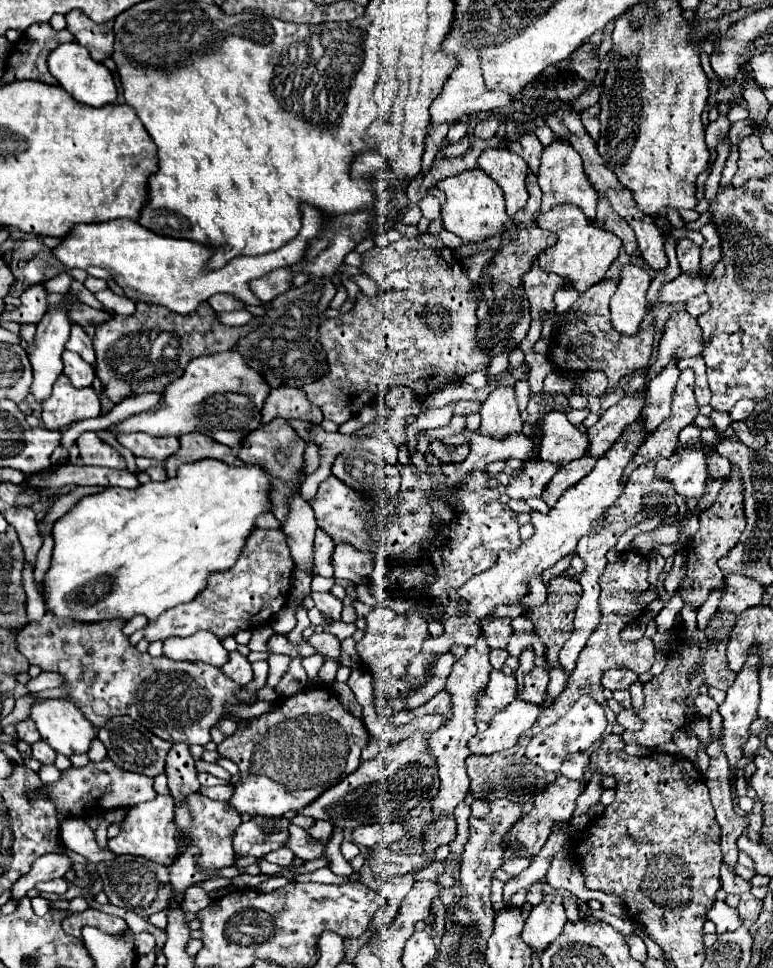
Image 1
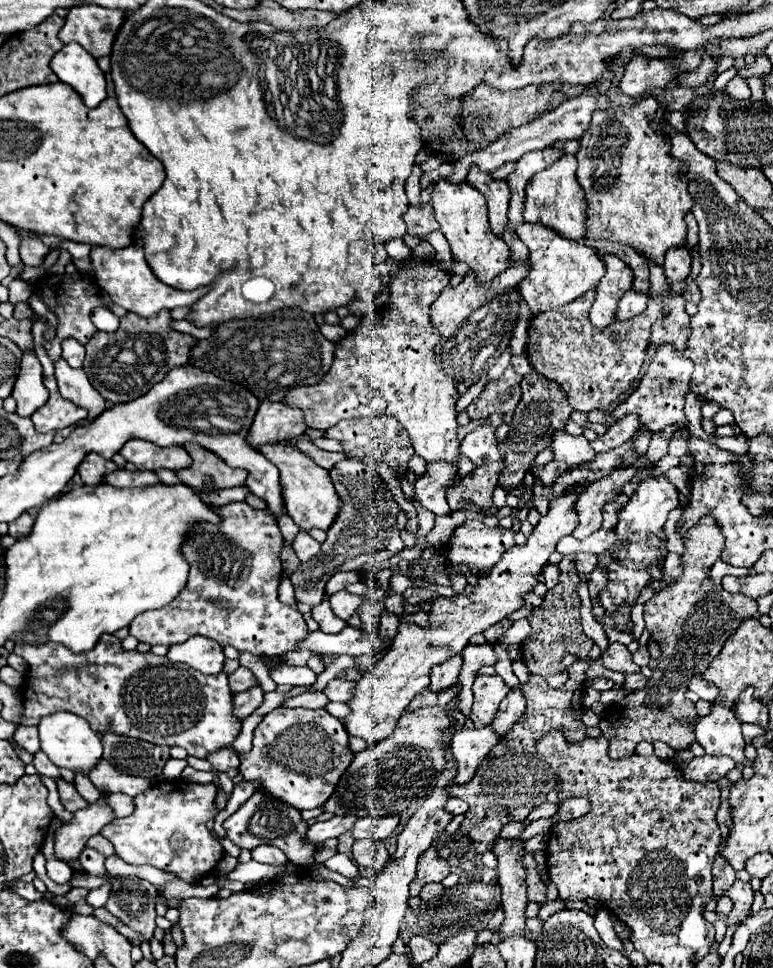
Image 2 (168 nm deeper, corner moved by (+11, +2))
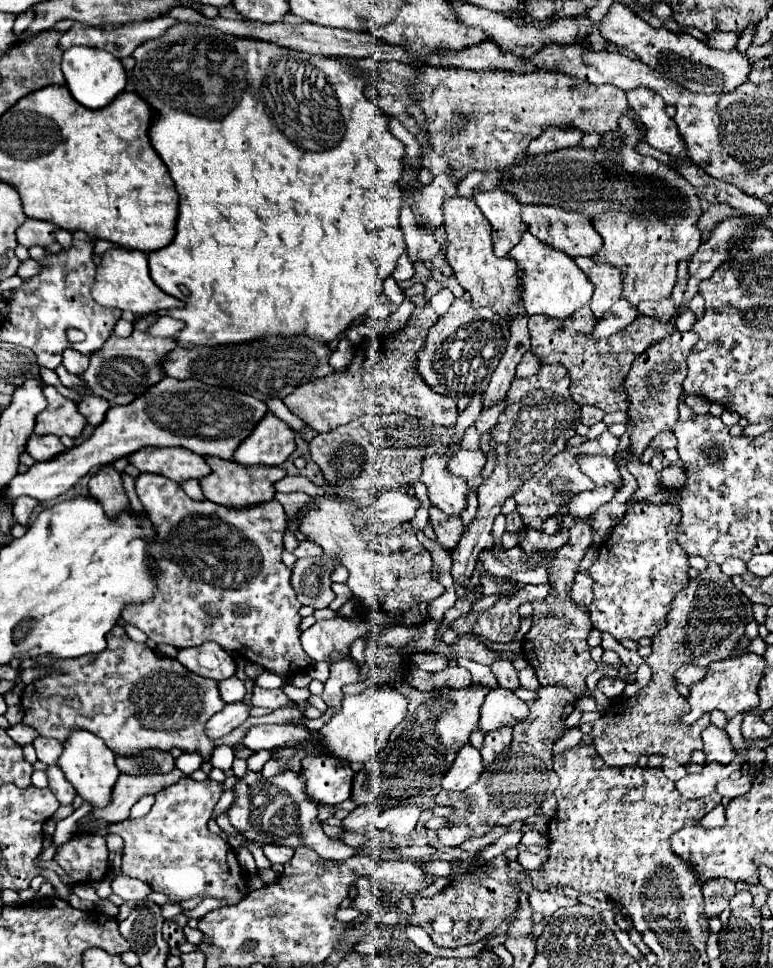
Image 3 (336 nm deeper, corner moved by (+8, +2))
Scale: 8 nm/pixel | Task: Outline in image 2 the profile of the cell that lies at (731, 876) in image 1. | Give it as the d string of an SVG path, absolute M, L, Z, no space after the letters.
M737 880L729 890L727 896L733 900L733 910L727 916L727 926L741 926L741 922L749 916L753 904L753 888L749 882Z

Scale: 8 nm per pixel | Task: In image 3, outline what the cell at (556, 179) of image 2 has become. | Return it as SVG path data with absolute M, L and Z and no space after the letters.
M526 204L522 206L522 220L526 222L528 230L540 238L542 242L550 244L556 250L568 252L570 256L594 256L600 246L602 246L602 238L596 232L596 228L592 226L590 218L582 216L582 214L568 214L562 208L556 206L548 206L548 204Z

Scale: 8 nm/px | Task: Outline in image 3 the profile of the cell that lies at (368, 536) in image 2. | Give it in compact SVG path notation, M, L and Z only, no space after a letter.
M322 554L318 562L316 558L296 560L296 566L292 570L292 582L294 582L292 588L300 604L318 610L318 608L326 608L332 602L334 594L330 590L332 584L330 576L336 566L342 566L342 562L340 558L330 554Z

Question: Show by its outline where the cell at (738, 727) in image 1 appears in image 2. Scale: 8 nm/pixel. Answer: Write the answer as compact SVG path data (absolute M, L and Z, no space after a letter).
M715 702L711 714L699 718L695 734L707 754L723 754L733 758L737 764L745 762L745 738L741 734L741 722L735 718L733 710Z

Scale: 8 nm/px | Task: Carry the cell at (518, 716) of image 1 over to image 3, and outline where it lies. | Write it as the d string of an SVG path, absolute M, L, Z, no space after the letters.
M468 742L468 744L464 744L460 748L460 752L456 754L456 760L452 764L452 768L442 778L442 788L444 790L462 792L462 790L470 788L480 778L482 770L484 770L482 754L480 754L478 748L474 748Z

